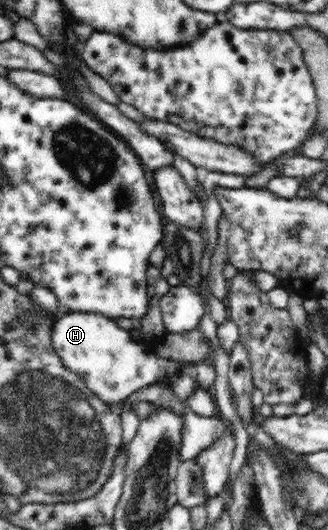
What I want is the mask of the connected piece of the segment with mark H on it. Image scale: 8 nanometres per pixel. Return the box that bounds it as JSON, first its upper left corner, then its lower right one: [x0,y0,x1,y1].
[51,311,186,404]

